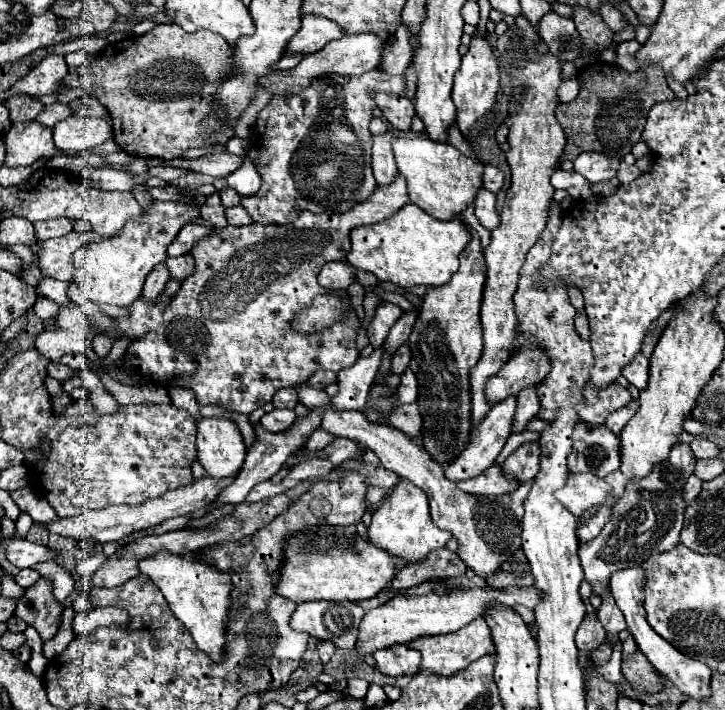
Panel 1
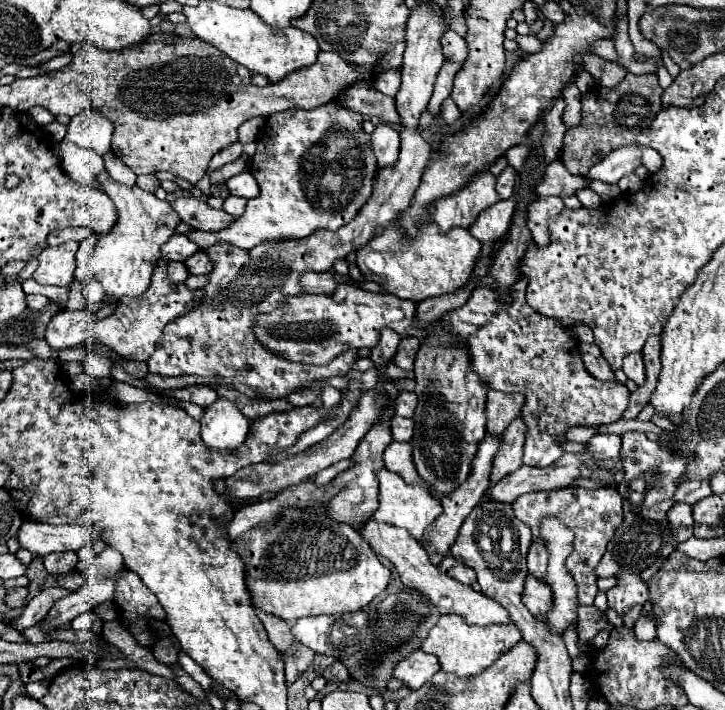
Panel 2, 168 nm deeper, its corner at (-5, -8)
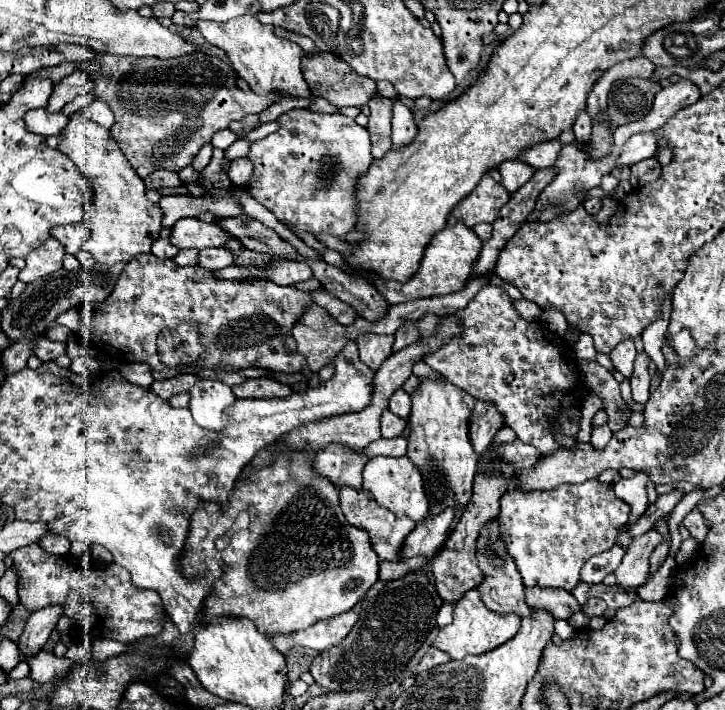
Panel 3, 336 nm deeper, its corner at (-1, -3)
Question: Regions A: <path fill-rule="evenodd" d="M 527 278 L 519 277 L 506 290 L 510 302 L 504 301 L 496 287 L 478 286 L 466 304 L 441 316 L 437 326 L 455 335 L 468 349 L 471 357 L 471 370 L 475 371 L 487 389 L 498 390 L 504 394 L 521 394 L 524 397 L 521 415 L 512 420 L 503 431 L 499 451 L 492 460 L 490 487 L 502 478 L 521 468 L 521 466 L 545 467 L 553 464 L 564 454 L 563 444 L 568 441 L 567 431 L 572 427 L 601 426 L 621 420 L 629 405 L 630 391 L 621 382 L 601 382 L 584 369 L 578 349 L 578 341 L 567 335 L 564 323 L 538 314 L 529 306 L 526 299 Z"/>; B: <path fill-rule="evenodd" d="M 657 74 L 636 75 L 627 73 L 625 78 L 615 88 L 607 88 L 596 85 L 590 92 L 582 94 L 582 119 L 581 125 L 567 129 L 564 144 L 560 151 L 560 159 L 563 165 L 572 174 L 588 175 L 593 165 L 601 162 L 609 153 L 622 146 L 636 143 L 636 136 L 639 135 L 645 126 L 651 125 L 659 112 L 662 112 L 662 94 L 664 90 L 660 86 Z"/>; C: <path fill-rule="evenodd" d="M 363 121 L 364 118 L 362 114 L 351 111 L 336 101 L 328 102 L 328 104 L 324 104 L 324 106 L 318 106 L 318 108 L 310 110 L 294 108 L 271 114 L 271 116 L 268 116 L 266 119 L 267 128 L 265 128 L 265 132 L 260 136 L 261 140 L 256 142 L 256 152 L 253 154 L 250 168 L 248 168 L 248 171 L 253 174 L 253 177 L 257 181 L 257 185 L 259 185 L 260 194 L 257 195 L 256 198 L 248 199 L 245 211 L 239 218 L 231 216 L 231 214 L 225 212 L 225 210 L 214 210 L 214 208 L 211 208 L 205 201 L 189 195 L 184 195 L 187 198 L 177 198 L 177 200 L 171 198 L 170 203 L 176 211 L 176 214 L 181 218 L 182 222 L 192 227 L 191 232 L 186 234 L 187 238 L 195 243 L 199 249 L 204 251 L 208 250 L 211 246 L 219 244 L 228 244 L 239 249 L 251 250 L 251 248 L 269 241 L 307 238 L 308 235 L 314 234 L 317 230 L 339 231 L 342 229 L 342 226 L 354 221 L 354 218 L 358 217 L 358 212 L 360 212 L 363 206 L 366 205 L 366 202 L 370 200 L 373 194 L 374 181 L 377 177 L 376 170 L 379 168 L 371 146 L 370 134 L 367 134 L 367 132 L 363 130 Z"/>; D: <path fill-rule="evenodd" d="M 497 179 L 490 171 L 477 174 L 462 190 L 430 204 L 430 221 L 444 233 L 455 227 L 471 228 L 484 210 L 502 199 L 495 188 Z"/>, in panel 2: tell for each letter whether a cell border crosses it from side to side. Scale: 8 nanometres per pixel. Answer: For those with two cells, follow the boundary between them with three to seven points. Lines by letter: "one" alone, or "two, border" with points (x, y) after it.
A: two, border (521, 415), (520, 417), (525, 427), (522, 456), (524, 464)
B: one
C: two, border (236, 219), (227, 227), (217, 231), (192, 229)
D: one

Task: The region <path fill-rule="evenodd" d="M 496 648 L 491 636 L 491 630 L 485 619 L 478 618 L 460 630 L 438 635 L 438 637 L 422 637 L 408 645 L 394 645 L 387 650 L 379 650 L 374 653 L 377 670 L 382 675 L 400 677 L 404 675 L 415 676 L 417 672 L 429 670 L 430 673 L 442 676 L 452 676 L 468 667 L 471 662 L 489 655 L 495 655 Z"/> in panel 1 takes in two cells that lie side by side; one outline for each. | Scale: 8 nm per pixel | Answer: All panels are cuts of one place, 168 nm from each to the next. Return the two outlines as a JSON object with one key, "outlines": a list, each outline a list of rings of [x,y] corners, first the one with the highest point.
{"outlines":[[[[478,618],[460,630],[438,635],[438,637],[422,637],[407,645],[413,650],[418,650],[421,657],[419,671],[429,670],[430,673],[442,676],[452,676],[468,667],[471,662],[489,655],[495,655],[496,648],[491,636],[491,630],[485,619]]],[[[394,645],[390,649],[379,650],[373,656],[382,675],[400,677],[407,674],[413,677],[419,672],[419,652],[407,645]]]]}

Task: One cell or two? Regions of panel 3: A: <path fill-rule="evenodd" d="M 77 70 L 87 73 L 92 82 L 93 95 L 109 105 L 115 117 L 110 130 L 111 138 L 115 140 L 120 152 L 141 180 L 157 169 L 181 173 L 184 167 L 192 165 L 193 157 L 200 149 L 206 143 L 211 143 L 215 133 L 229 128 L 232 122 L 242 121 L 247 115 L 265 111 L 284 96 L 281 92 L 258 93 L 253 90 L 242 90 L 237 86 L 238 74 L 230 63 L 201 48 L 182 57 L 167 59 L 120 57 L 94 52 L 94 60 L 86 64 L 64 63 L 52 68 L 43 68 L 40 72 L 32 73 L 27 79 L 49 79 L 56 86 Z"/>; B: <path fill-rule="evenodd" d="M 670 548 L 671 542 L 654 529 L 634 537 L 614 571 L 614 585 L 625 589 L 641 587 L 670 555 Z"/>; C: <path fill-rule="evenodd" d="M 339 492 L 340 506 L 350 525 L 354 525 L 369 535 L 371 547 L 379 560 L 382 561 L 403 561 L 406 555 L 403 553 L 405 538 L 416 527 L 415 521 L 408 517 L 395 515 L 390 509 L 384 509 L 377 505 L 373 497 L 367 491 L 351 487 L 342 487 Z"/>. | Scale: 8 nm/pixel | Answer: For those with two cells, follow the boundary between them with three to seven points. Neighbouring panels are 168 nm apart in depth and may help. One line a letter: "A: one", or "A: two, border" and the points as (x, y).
A: one
B: two, border (663, 538), (650, 553), (650, 574)
C: one

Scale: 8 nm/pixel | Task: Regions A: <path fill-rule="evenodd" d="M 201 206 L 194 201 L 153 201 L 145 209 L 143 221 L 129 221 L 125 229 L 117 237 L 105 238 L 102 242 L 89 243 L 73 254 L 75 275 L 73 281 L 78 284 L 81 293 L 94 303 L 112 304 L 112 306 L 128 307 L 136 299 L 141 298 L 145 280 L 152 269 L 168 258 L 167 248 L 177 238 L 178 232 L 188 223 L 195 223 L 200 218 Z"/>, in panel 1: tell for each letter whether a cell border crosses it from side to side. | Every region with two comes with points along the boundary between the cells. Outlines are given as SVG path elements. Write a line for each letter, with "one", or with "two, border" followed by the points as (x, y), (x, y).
A: one

